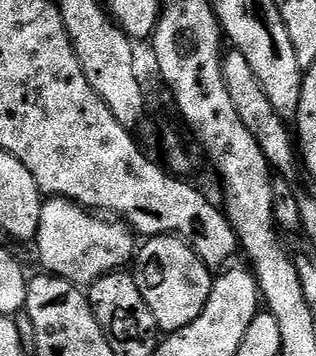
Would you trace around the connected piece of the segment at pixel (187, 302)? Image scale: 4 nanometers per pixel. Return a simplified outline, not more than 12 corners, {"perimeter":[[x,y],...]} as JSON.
{"perimeter":[[178,236],[145,239],[134,275],[161,333],[202,314],[213,269]]}

